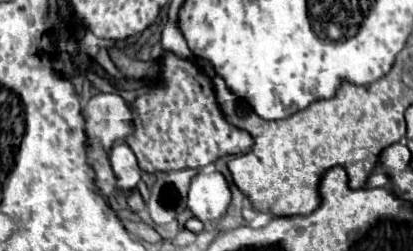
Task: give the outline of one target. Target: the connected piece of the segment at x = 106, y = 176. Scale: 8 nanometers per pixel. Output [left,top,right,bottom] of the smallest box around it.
[81,93,133,197]

